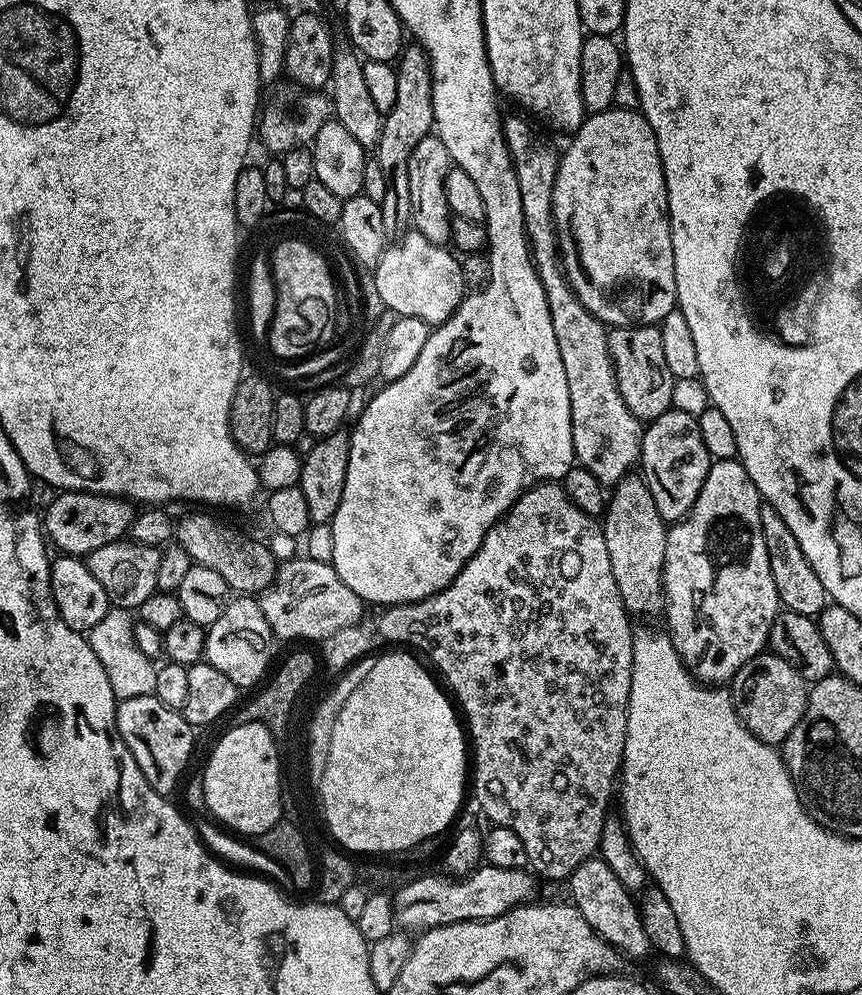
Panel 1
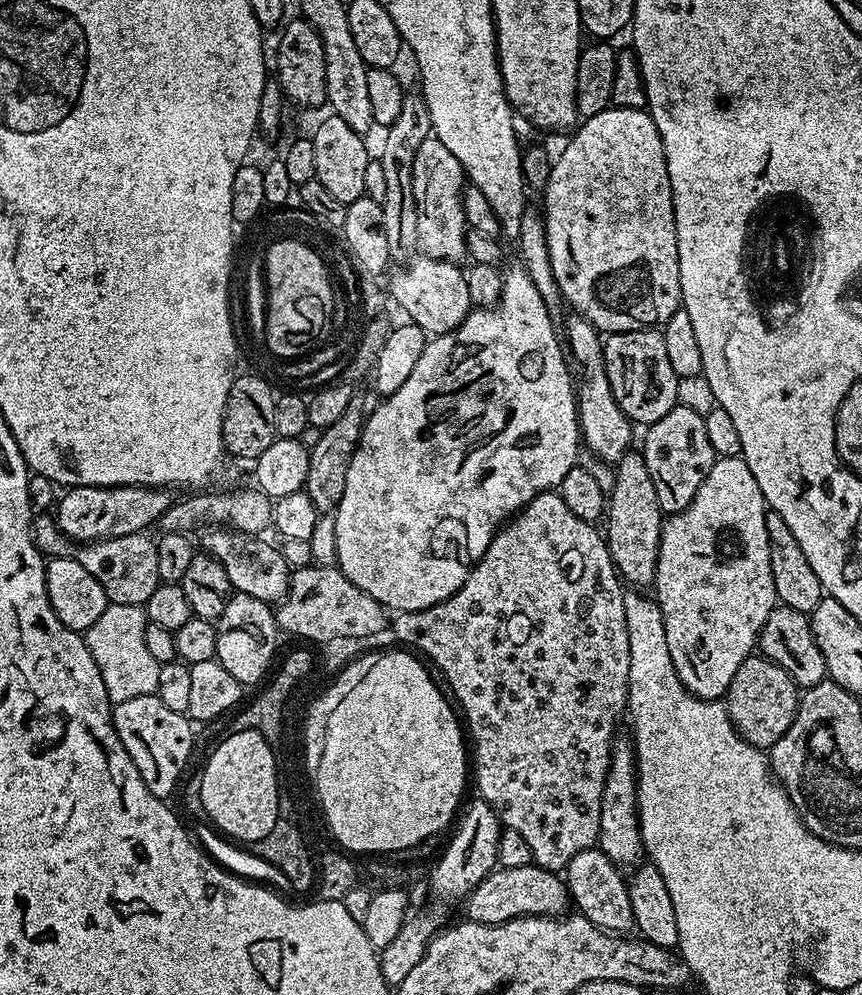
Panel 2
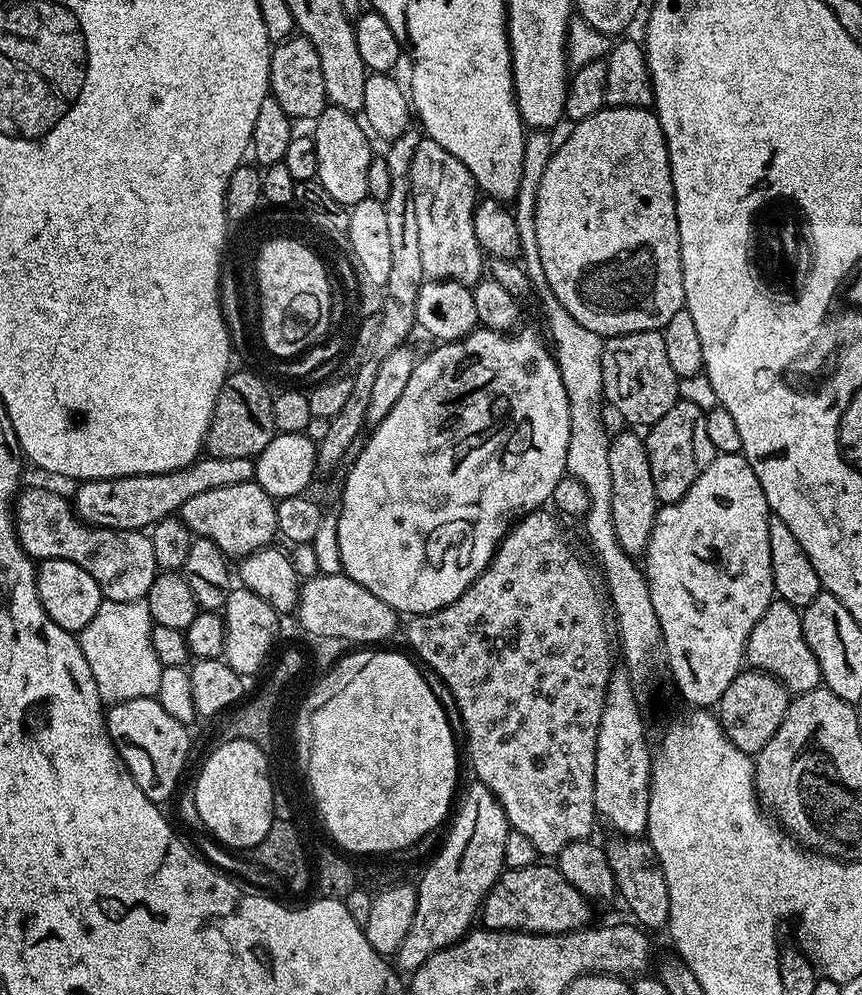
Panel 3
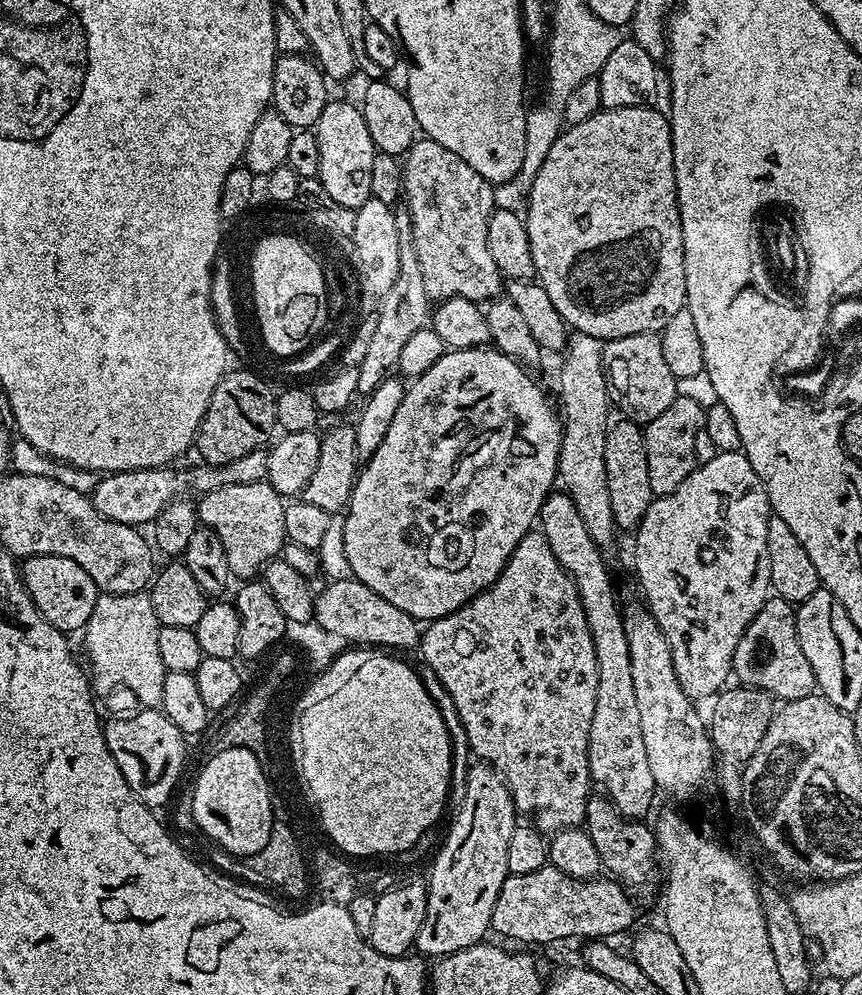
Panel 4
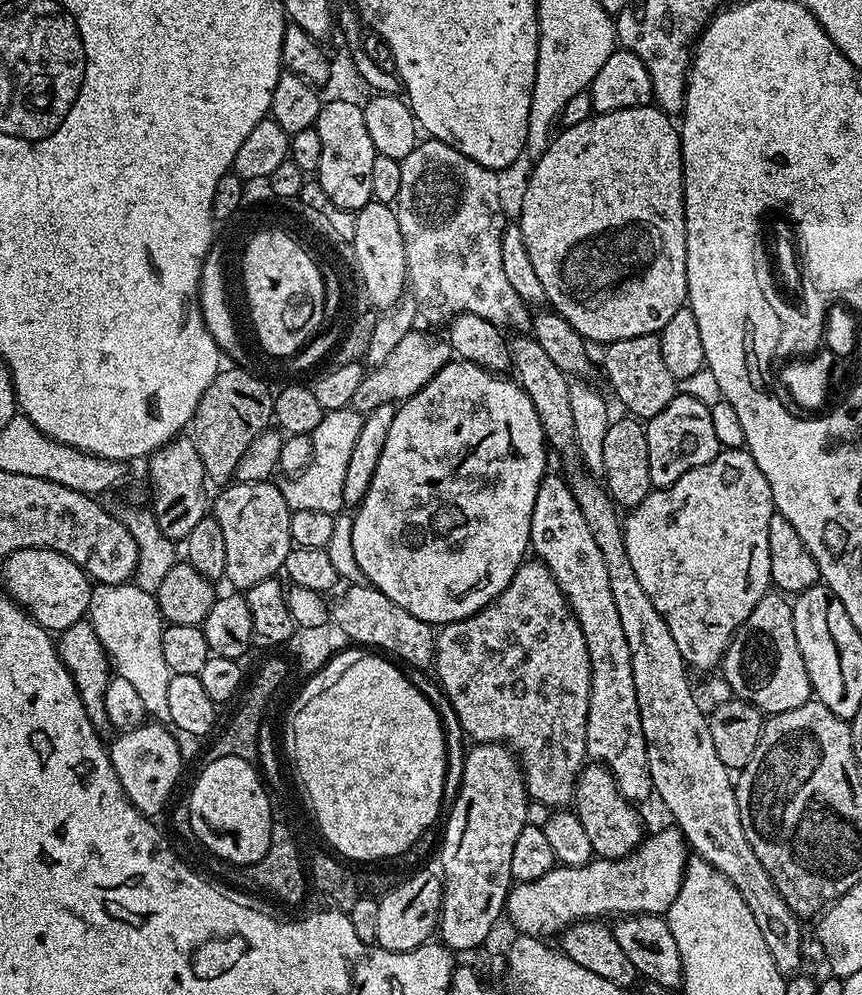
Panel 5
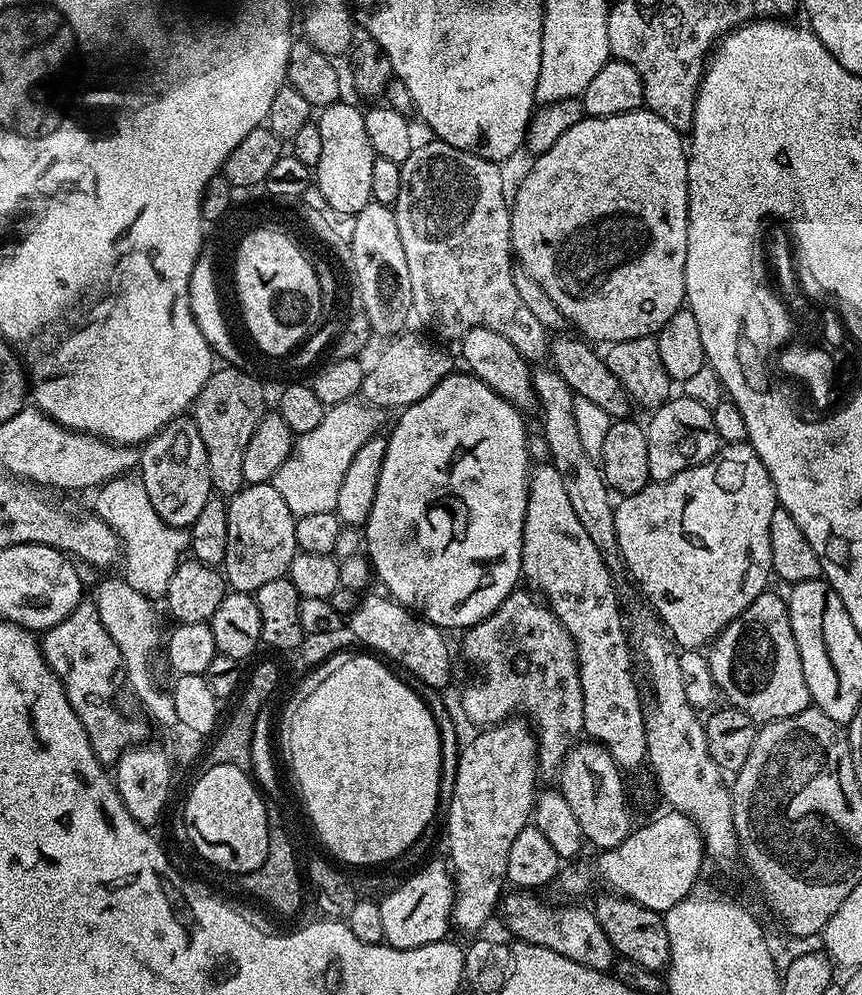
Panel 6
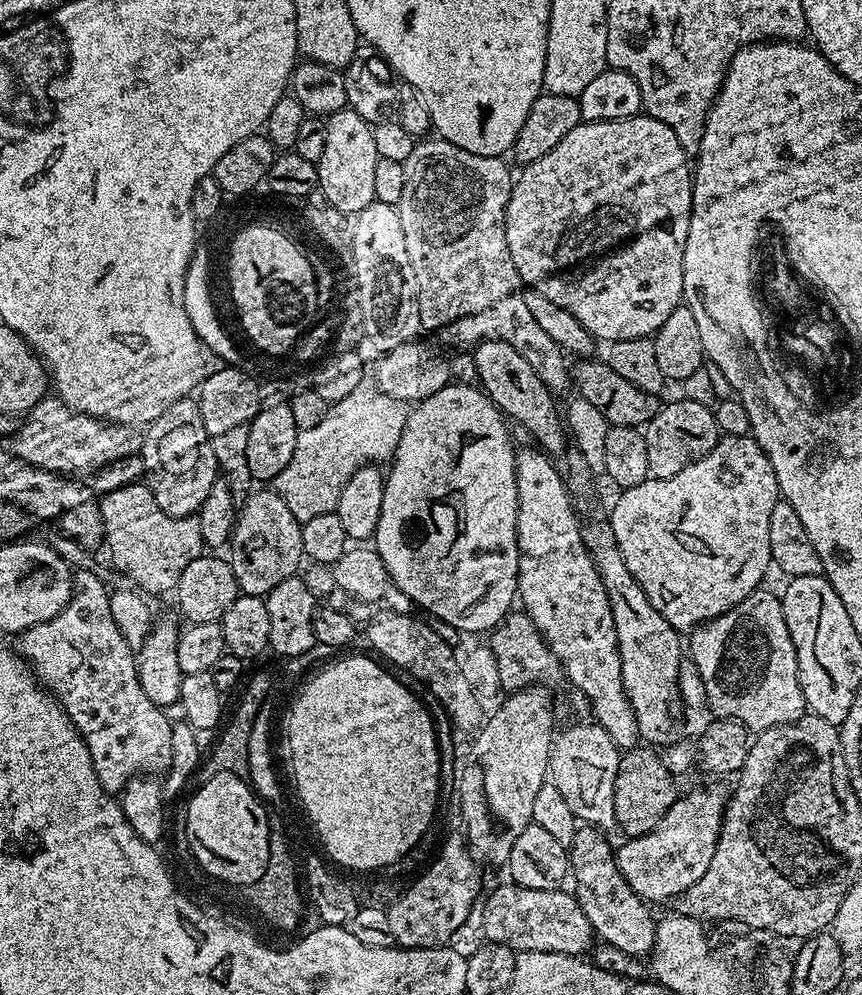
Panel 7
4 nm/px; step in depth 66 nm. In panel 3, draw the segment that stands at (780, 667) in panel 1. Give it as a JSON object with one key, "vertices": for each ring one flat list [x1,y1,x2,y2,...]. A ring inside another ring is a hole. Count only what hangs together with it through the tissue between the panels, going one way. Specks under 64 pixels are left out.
{"vertices":[[741,670,734,682,726,686,726,694,722,694,718,705,718,719,722,730,747,756,755,757,774,738,778,726,782,726,782,718,786,718,786,710,790,703,790,693,782,681,768,672]]}

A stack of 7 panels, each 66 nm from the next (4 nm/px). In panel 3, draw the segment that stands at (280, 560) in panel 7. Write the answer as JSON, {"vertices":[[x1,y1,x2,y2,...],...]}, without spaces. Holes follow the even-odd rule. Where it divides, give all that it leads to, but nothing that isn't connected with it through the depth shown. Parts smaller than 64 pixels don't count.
{"vertices":[[247,480,234,486,202,490,194,498,186,498,180,507,179,519,196,536,207,536,229,558,243,558,269,547,277,539,276,500,258,483]]}

